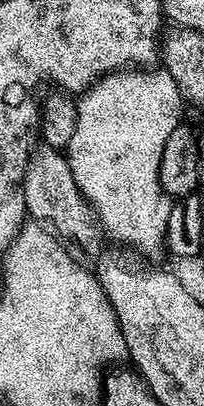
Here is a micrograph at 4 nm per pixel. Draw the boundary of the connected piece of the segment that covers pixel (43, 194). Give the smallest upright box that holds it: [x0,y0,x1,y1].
[23,145,101,251]

